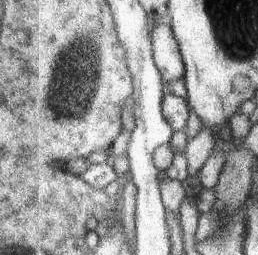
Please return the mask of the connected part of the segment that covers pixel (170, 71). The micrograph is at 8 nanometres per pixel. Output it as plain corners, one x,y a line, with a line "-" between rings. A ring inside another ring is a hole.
169,20
154,24
153,45
155,46
155,58
160,71
164,74
164,79
169,84
173,81
186,79
187,65
183,49
176,39

